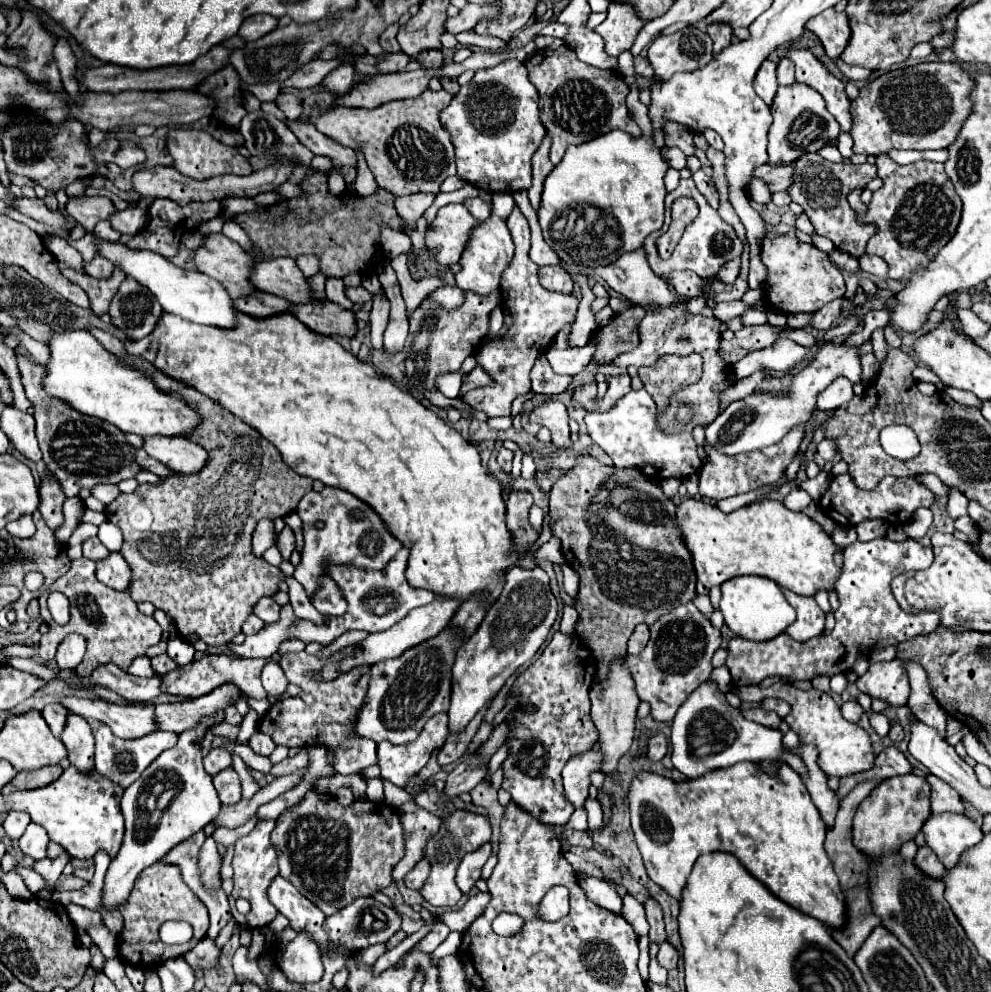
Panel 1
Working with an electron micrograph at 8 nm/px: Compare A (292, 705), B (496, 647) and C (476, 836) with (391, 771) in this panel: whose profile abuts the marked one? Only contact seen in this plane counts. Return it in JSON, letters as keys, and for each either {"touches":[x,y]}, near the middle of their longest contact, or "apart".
{"A":{"touches":[376,754]},"B":{"touches":[448,722]},"C":"apart"}

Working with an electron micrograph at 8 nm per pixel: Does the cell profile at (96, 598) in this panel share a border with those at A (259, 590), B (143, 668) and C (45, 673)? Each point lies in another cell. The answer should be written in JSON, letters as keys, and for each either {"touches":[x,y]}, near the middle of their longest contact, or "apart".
{"A":{"touches":[131,598]},"B":{"touches":[133,660]},"C":{"touches":[42,660]}}

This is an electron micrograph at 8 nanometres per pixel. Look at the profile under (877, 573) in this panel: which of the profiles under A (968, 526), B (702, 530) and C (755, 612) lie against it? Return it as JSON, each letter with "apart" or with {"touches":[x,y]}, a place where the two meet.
{"A":"apart","B":{"touches":[840,569]},"C":{"touches":[759,641]}}

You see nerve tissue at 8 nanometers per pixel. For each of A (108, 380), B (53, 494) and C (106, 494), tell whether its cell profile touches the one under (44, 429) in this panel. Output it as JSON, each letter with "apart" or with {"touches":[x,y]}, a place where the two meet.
{"A":{"touches":[75,408]},"B":{"touches":[57,478]},"C":{"touches":[104,483]}}

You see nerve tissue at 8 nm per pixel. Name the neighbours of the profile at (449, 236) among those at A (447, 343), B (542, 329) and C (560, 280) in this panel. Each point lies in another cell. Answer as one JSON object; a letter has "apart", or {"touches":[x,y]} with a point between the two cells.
{"A":"apart","B":"apart","C":"apart"}

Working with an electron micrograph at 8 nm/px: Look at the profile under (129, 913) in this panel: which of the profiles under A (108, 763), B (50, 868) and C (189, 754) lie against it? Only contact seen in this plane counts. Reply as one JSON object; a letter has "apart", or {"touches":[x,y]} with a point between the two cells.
{"A":"apart","B":"apart","C":{"touches":[135,880]}}

